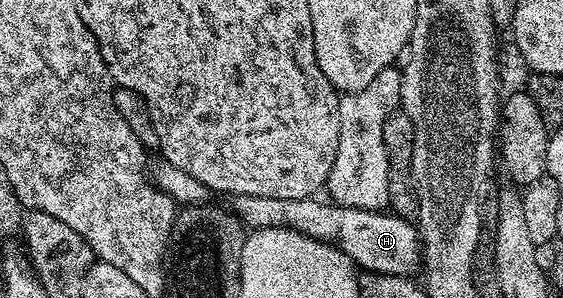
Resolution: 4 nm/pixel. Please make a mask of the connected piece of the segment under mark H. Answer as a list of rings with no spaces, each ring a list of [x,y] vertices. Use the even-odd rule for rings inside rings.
[[[240,193],[234,198],[233,212],[246,228],[252,230],[293,228],[307,237],[334,243],[360,270],[369,273],[411,277],[415,272],[420,272],[423,242],[419,239],[418,228],[412,222],[401,219],[390,211],[354,209],[319,200],[315,197],[269,199],[261,195]]]

